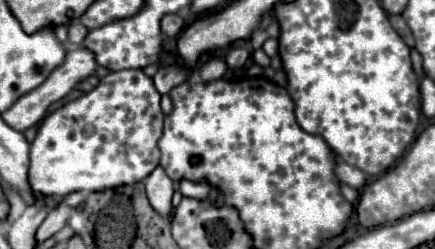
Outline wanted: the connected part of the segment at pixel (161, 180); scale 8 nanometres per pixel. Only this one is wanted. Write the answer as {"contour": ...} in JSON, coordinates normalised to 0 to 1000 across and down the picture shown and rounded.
{"contour":[[[361,667],[338,715],[333,715],[333,755],[338,755],[338,795],[347,827],[370,859],[389,867],[393,851],[393,787],[398,787],[398,723],[379,699],[370,667]]]}

